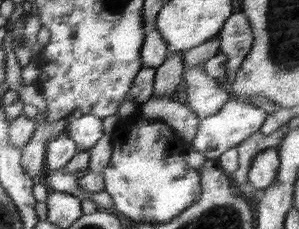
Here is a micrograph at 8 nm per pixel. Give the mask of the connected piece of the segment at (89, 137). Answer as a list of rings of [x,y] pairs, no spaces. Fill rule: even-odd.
[[[84,114],[76,121],[71,120],[67,135],[77,141],[81,151],[86,151],[98,146],[105,134],[105,119],[103,117]]]

